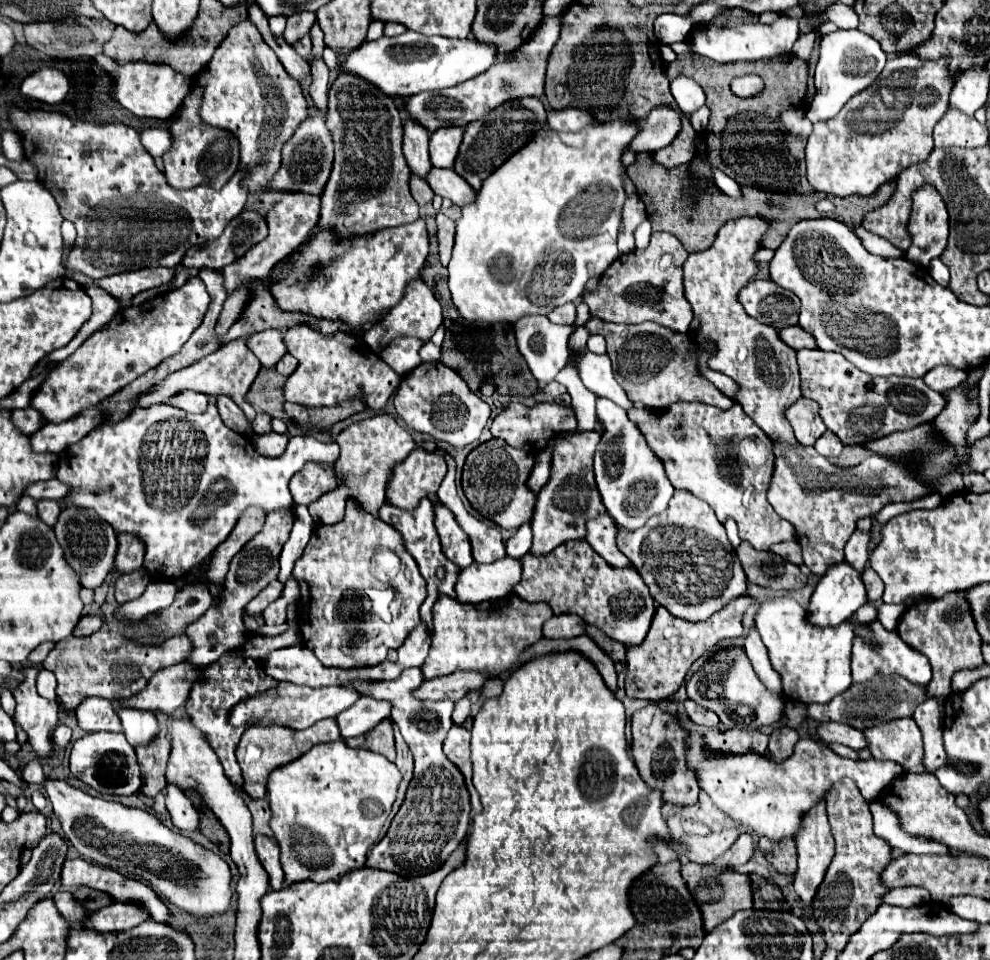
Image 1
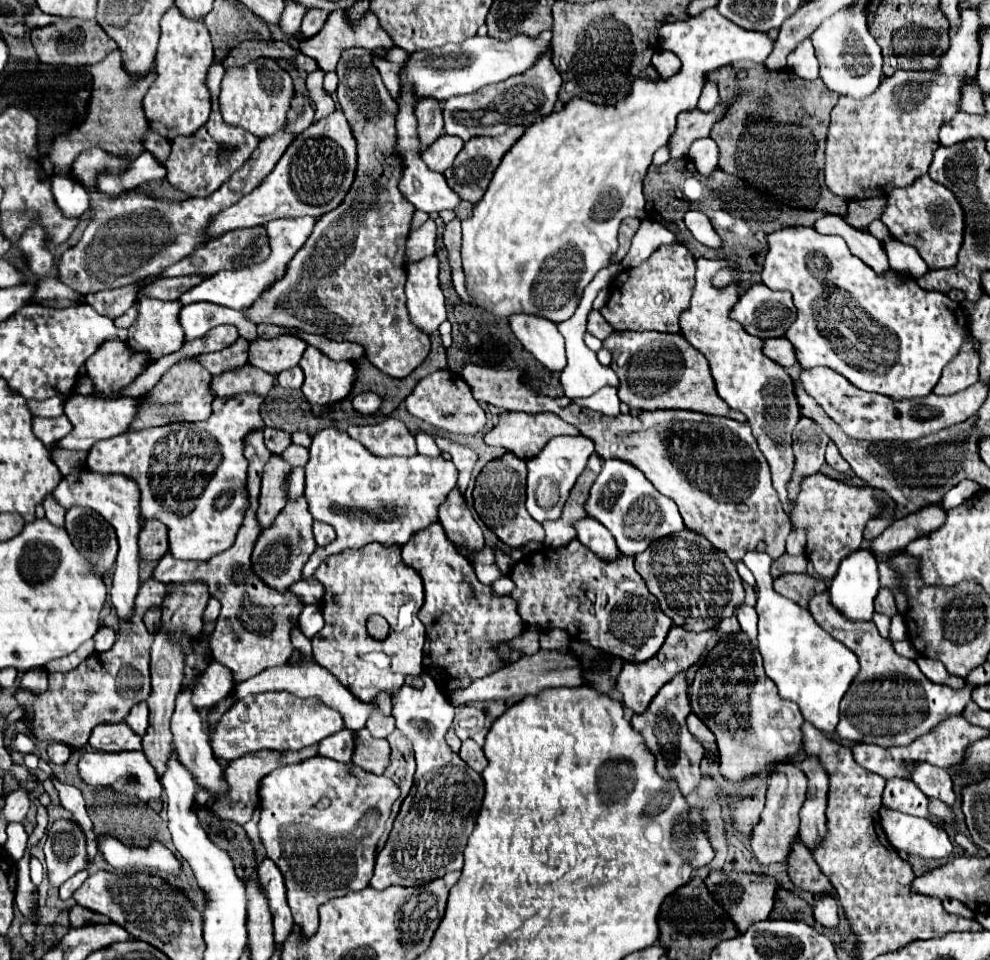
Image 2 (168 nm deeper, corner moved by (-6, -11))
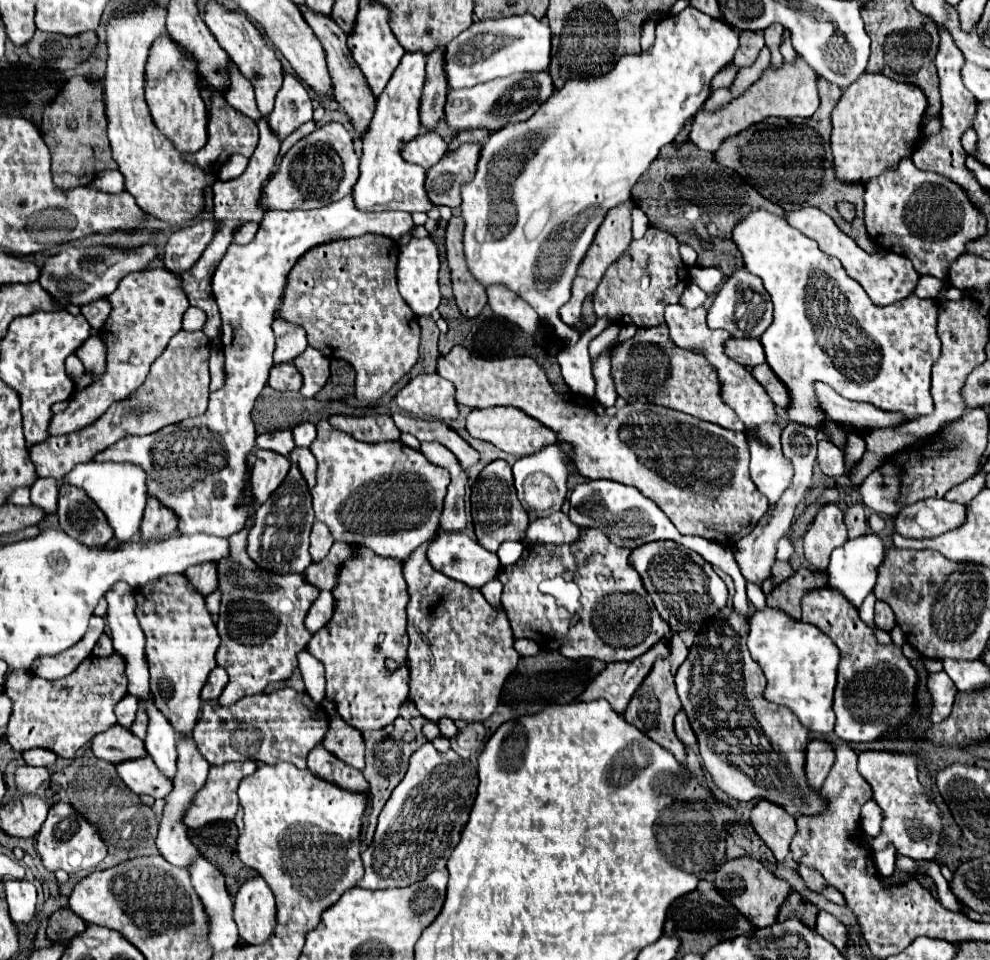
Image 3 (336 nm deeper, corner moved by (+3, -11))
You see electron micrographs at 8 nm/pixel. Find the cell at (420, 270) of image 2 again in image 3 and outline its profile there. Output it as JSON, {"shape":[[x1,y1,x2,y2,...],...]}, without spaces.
{"shape":[[430,237,426,239,412,239,406,247,400,247,398,255,398,289,404,301,410,305,410,309,422,317,432,315,440,305,440,291,438,291,438,249]]}

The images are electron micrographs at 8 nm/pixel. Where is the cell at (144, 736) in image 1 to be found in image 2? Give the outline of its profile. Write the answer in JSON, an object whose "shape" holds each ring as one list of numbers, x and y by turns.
{"shape":[[141,701,141,703,137,703,137,705,129,711,125,723,127,723,127,725,129,725,137,735,143,735,145,729,147,729,147,725,149,725,149,719,147,719,147,717,149,717,147,703]]}

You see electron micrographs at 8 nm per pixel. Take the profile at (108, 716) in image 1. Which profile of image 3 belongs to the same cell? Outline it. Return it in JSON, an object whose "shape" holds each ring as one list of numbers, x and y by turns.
{"shape":[[114,725,108,731,92,737,90,749,98,759,120,763,126,759,138,759,146,755,144,743,122,725]]}

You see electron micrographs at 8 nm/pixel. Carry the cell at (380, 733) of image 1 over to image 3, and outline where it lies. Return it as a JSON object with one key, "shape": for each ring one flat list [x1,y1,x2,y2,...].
{"shape":[[330,715,330,729,322,745,342,759,346,765,364,769,364,739,358,729,352,729,340,715]]}

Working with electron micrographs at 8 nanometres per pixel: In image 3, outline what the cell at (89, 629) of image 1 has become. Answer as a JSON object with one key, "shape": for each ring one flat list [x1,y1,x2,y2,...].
{"shape":[[104,633,104,637,100,637,100,641,96,643,96,649,92,651,96,657,108,657,112,653,112,639]]}

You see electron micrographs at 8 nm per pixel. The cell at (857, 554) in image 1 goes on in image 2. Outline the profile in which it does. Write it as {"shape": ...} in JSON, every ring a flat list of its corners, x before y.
{"shape":[[941,503,927,505,917,513,911,513,903,519,897,519,889,529,885,529,875,541,871,541,871,547,875,555,893,555,899,549,905,549,913,539,923,537,925,533,933,533,945,523,947,511]]}

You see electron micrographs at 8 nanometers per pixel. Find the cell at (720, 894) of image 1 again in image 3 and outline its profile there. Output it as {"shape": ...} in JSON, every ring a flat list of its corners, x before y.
{"shape":[[738,857,720,865,714,875,714,885,722,897,726,897,740,913,744,913,748,921,752,921,754,927,772,925,776,921,782,901,790,891,790,885,786,881,776,879,760,861,752,857]]}

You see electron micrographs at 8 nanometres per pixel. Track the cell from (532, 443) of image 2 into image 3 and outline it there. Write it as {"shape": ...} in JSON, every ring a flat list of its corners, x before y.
{"shape":[[488,407,488,409,474,409,468,417,466,417,466,429,472,437,482,439,486,443,496,445,498,449,516,455,516,457,524,457,530,453,536,453,538,449,542,449,544,445,556,443,558,437,556,433,552,433,552,429,548,429,546,425,540,425,540,421,520,413,518,409,512,407]]}

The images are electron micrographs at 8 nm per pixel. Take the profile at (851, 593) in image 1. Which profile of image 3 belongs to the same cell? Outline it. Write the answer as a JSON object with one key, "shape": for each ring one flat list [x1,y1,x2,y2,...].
{"shape":[[868,533,868,535,862,535,858,539,846,541,846,545,832,551,830,565,826,569,828,587,842,593,854,607,860,607,864,603,866,595,872,593,872,589,874,589,876,575,878,575,878,565,882,563,882,559,884,559,884,545,876,535]]}

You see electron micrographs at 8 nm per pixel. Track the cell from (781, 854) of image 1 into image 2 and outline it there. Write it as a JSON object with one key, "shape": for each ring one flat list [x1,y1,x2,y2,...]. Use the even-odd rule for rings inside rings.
{"shape":[[803,843,793,845,793,853,797,855,797,863,789,863,789,877,797,887,803,887,811,893,829,893,831,883,823,879,823,873,817,869,811,851],[809,855,809,859,807,859]]}

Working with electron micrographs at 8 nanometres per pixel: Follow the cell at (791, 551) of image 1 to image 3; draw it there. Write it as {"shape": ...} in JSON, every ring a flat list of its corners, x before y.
{"shape":[[776,561,774,567,772,567,772,573,768,577,768,581,764,581,764,585,762,585,762,591,768,595,776,585,780,585,792,573,794,573,794,569,792,569,792,565,788,561]]}

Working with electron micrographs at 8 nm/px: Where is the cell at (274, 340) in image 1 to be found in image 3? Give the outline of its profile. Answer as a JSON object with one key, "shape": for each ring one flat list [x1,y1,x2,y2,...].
{"shape":[[276,319,272,323,274,337,276,337,276,349,274,349,274,363,286,363,296,359,304,349,308,347,306,333,302,327,288,323,284,319]]}

